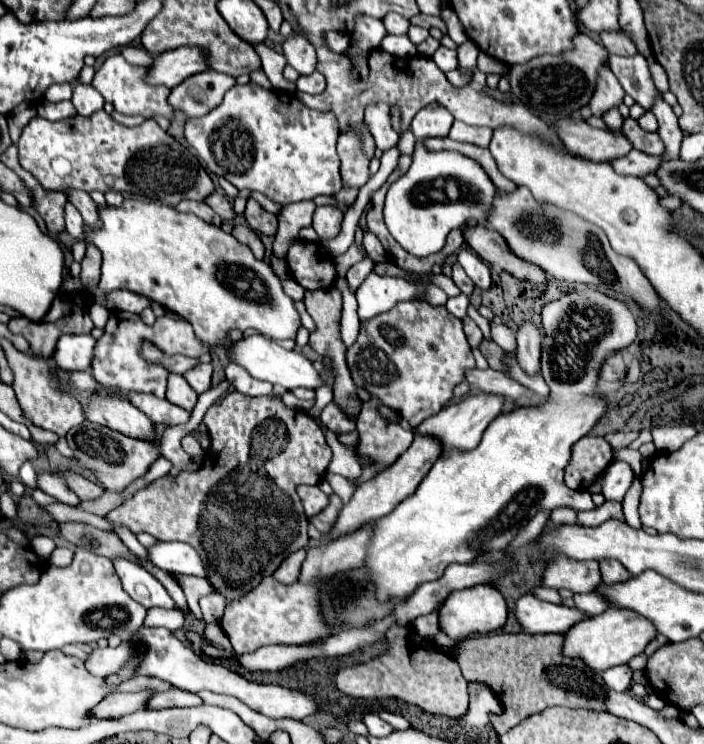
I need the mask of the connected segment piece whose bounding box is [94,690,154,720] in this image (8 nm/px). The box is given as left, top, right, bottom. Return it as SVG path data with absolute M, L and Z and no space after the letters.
M144 690L144 692L136 692L136 694L108 696L108 700L102 700L102 704L98 704L98 708L94 708L94 718L108 720L108 718L120 718L120 716L132 714L136 710L146 708L146 704L152 696L154 696L152 690Z

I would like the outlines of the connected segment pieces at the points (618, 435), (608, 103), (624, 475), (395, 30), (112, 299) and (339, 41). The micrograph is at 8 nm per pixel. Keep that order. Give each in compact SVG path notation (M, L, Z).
M612 432L612 434L606 434L604 438L612 444L612 448L626 448L630 446L632 440L638 438L638 432Z
M602 66L598 70L596 90L588 104L592 108L592 114L602 116L602 112L606 112L608 108L622 104L622 98L624 98L624 88L620 86L618 78L612 74L612 70L608 66Z
M622 460L614 462L608 468L608 472L604 476L604 482L602 482L602 494L604 494L604 498L606 500L622 502L622 498L624 498L626 490L630 488L632 480L634 480L632 468L626 462L622 462Z
M392 12L382 22L384 22L388 34L406 34L408 26L410 26L410 22L406 18L402 18L400 14L392 14Z
M114 290L104 296L104 302L108 310L128 311L136 315L140 315L144 308L150 306L150 300L146 296L140 296L128 290Z
M326 32L324 38L326 38L326 44L330 46L332 52L340 52L340 54L346 52L346 48L348 48L348 34L344 34L344 32Z

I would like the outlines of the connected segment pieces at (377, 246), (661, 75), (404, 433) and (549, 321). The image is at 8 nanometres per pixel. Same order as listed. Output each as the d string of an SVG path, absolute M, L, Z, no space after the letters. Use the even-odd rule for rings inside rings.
M364 230L364 248L370 258L378 258L378 262L386 262L386 252L384 252L380 240L368 230Z
M650 56L650 58L648 58L648 66L650 66L652 80L654 80L656 88L658 88L660 92L666 92L666 90L668 90L668 76L666 76L664 68L654 60L654 56Z
M370 396L370 400L366 400L366 402L362 404L362 412L360 412L358 420L356 420L356 430L358 430L356 452L358 452L358 456L366 458L368 464L362 466L360 478L350 480L354 488L356 488L358 484L362 484L362 482L374 478L380 470L388 468L388 466L412 444L412 440L414 440L414 432L412 432L412 430L404 430L404 428L402 428L400 424L396 424L396 422L388 422L388 420L380 414L380 406L382 406L382 402L380 402L376 396Z
M578 288L562 294L558 300L542 308L542 330L544 342L540 374L550 386L550 398L544 404L528 408L522 406L494 418L490 422L490 428L486 428L486 436L482 436L482 444L478 444L478 448L470 452L460 452L456 448L444 450L420 482L416 492L404 498L392 514L376 522L364 564L370 570L370 580L376 586L378 600L408 598L414 588L418 588L418 584L438 580L448 564L468 564L474 562L480 552L504 550L516 538L518 530L524 528L526 522L536 514L538 508L596 508L588 492L574 492L566 488L564 468L570 464L572 446L580 438L584 438L606 414L608 400L598 396L596 390L602 364L612 352L618 352L634 342L634 338L638 336L638 324L624 302L598 290Z

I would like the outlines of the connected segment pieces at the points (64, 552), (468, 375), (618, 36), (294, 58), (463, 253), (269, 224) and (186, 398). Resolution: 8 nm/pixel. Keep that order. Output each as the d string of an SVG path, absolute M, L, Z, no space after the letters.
M56 548L50 556L50 562L54 566L68 566L72 562L72 556L74 556L74 552L70 548Z
M492 368L486 370L466 370L464 372L466 382L470 384L472 390L480 390L480 392L494 392L494 394L502 394L514 402L526 402L530 400L530 392L526 392L526 388L520 388L518 382L506 378L506 374L496 372Z
M608 30L608 32L600 32L600 40L602 46L610 52L610 54L622 54L622 56L634 56L638 54L636 44L632 42L630 34L626 30Z
M290 36L284 42L284 56L288 64L302 76L308 76L316 70L316 50L306 38Z
M464 248L458 254L458 262L464 268L464 272L470 276L470 280L480 288L480 290L488 290L492 280L490 280L490 268L486 266L486 262L482 258L478 258L472 250Z
M248 200L244 218L246 218L246 222L248 222L256 232L260 232L260 234L274 236L276 230L278 230L278 218L276 218L274 214L268 214L266 210L262 210L256 200Z
M170 374L168 376L168 390L166 390L166 400L184 408L192 410L196 404L198 394L188 386L188 382L180 374Z

